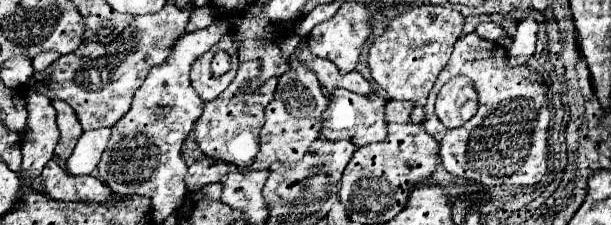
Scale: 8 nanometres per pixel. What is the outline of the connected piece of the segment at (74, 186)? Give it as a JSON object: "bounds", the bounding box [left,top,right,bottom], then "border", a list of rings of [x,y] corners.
{"bounds":[40,160,114,202],"border":[[[50,160],[40,177],[46,184],[47,195],[64,202],[108,202],[114,200],[108,186],[94,176],[70,176],[54,160]]]}

